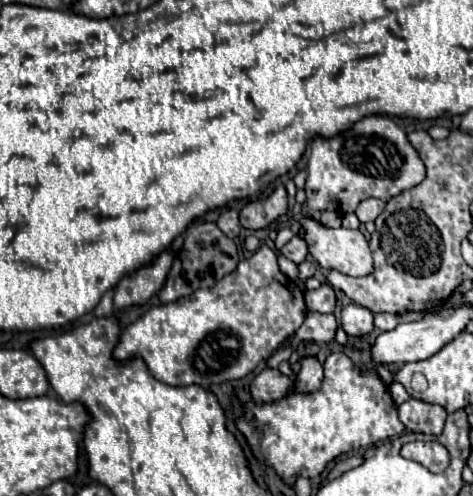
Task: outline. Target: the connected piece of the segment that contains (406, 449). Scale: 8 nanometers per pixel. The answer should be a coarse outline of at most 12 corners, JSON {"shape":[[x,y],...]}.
{"shape":[[432,442],[404,444],[400,454],[436,472]]}

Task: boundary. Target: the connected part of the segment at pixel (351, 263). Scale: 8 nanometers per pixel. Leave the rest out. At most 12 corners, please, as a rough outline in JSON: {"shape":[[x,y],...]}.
{"shape":[[304,218],[308,250],[322,268],[374,272],[360,230]]}

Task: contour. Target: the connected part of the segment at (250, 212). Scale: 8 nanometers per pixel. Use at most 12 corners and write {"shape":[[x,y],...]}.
{"shape":[[278,186],[270,196],[246,204],[240,222],[264,230],[288,212],[288,194]]}

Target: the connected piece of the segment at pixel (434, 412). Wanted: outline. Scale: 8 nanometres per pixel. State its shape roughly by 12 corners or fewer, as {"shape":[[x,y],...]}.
{"shape":[[410,398],[398,406],[410,432],[440,434],[448,414]]}

